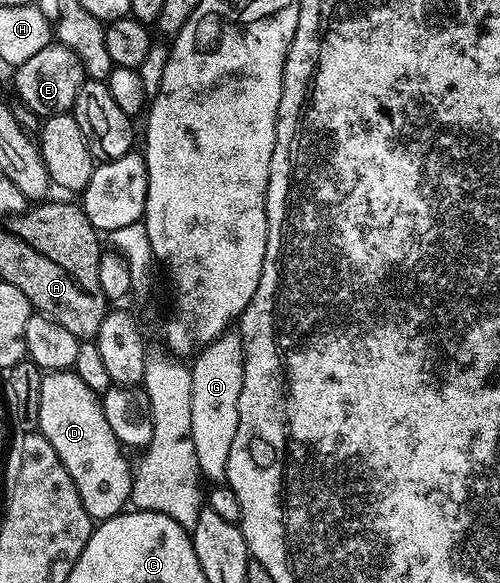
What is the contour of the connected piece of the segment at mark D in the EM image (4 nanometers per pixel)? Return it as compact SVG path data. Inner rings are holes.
M73 370L43 374L38 431L56 449L56 457L68 469L91 519L111 519L127 510L134 484L132 463L126 460L124 446L108 425L99 392L88 389Z

